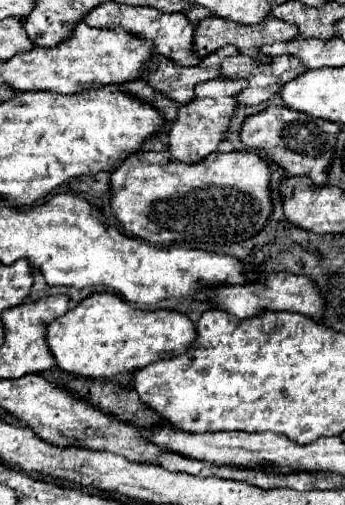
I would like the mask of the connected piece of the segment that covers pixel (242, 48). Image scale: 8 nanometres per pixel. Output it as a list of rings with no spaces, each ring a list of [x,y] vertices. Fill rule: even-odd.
[[[206,17],[198,23],[196,31],[194,31],[194,53],[198,57],[204,57],[224,45],[234,45],[242,55],[248,55],[252,59],[260,59],[260,63],[268,63],[268,57],[266,55],[260,55],[258,49],[264,45],[264,43],[276,43],[276,41],[290,41],[298,35],[296,27],[292,27],[290,23],[284,23],[284,21],[278,21],[278,19],[272,19],[272,17],[266,17],[262,23],[256,23],[256,25],[240,25],[240,23],[234,23],[234,21],[228,21],[228,19],[222,19],[222,17]]]

